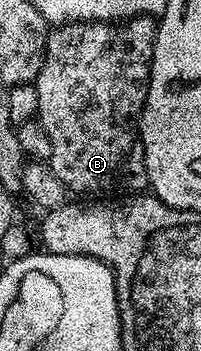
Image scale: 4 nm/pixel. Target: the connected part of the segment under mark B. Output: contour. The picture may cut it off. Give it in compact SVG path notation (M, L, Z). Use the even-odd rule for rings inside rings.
M155 16L129 17L123 23L77 21L55 26L43 42L40 69L36 73L38 95L36 117L50 135L50 159L46 165L65 190L96 195L136 195L148 185L144 146L138 136L138 122L148 93L152 52L156 42Z

